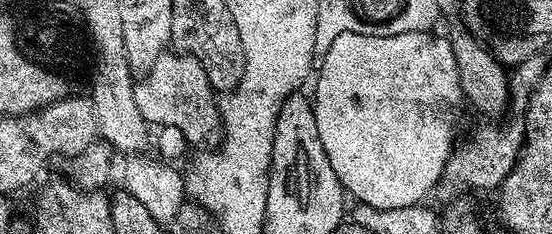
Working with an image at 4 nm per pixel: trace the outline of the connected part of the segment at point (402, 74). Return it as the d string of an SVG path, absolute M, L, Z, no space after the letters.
M358 29L341 31L330 43L328 52L321 61L321 67L314 76L313 102L317 117L317 133L321 133L321 145L325 145L325 157L329 157L329 165L333 165L333 173L337 173L344 192L350 198L352 195L353 198L359 199L355 201L366 207L401 209L422 204L426 200L423 198L426 195L430 196L435 186L439 184L447 158L451 156L453 150L451 138L455 135L455 122L459 119L459 102L462 101L463 95L465 96L465 88L462 81L459 80L459 66L452 40L450 38L442 39L441 36L435 34L434 30L397 33L396 36L385 36L382 33L366 35L365 32L358 31Z

